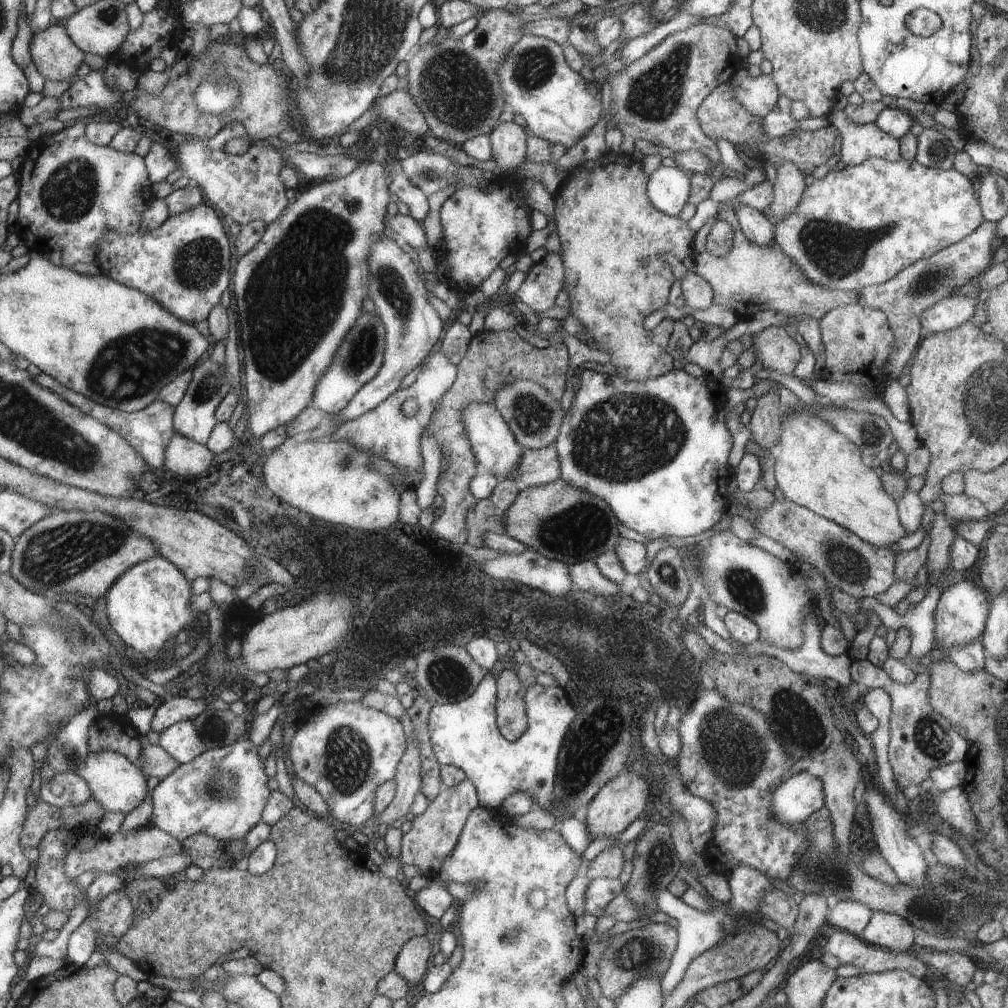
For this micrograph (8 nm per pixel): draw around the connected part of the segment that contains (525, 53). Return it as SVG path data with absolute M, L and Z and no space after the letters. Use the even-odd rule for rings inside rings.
M530 34L522 37L501 65L499 79L505 94L506 109L514 114L522 114L534 137L543 138L552 144L560 144L567 150L602 119L603 102L600 102L600 88L596 84L590 88L590 84L580 76L580 73L566 62L564 47L546 37Z

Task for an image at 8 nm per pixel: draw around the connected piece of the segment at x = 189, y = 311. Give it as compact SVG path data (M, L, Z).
M206 202L169 216L156 231L120 235L105 233L97 249L101 274L142 291L170 314L191 325L208 320L230 284L230 238L216 212Z

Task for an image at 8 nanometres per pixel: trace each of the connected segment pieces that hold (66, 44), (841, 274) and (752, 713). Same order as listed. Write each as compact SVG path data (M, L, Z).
M60 24L35 33L30 42L32 60L45 80L67 80L84 62L82 51Z
M872 157L866 159L862 164L845 167L843 170L831 169L824 178L814 179L814 182L804 189L797 209L790 216L774 222L774 238L775 244L782 251L782 254L785 254L802 271L803 278L806 277L808 281L828 290L858 294L865 287L884 284L913 262L927 259L939 250L960 242L963 238L972 234L972 231L976 230L984 221L980 201L976 198L972 183L965 174L953 168L925 167L920 165L916 159L909 161L900 158L897 161L887 161L886 159Z
M700 685L692 706L684 712L677 726L682 741L674 764L685 789L692 795L710 802L717 812L711 841L704 850L704 860L713 872L728 876L740 865L746 865L768 878L788 880L794 866L809 849L809 832L804 823L781 823L771 805L773 792L788 778L790 755L771 729L769 718L746 703L730 702L718 689Z

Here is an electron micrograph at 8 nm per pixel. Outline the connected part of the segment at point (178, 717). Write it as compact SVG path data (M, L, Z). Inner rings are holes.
M179 694L170 700L164 700L156 709L151 718L151 729L156 732L164 732L170 725L180 721L193 721L209 705L202 700L191 699L185 694Z

